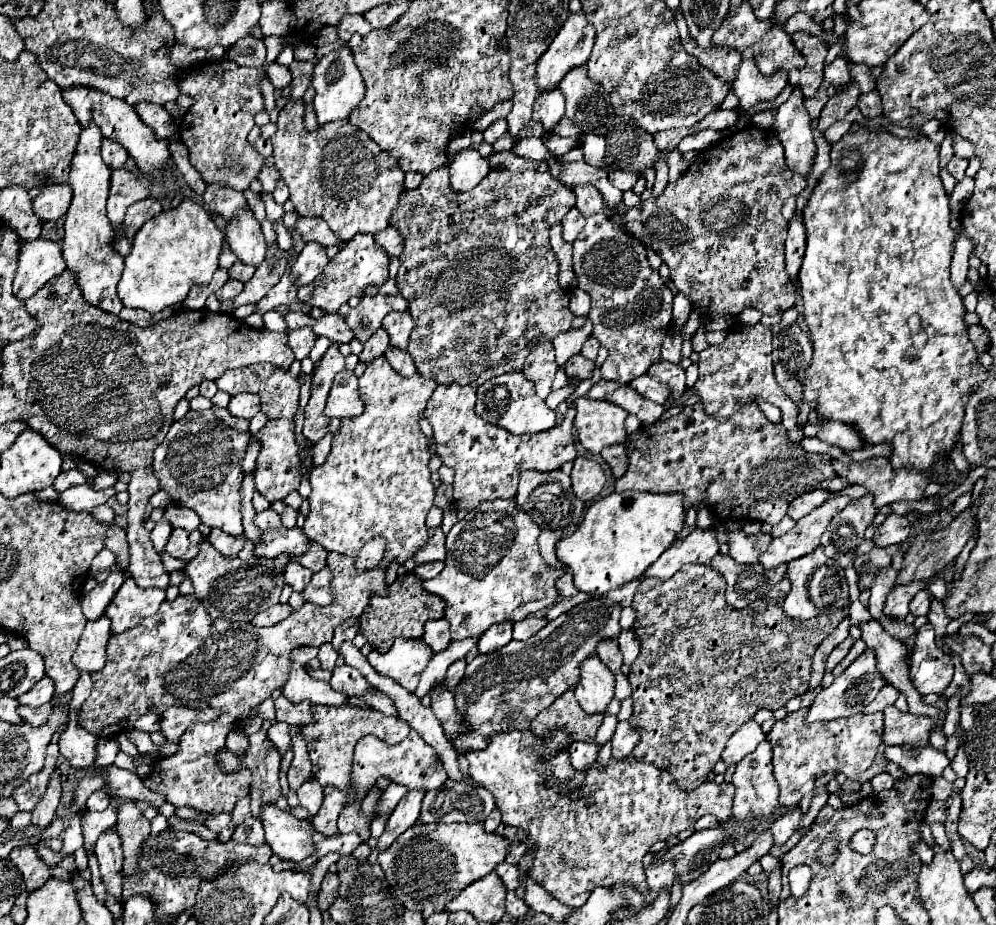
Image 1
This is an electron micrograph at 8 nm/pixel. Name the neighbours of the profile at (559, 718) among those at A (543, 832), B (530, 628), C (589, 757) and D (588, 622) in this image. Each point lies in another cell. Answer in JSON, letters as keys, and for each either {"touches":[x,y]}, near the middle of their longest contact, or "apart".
{"A":{"touches":[533,734]},"B":"apart","C":{"touches":[581,741]},"D":{"touches":[549,706]}}

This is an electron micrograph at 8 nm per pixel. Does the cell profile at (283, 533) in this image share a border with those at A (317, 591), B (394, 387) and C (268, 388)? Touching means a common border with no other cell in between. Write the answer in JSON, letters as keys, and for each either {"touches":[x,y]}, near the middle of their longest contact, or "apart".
{"A":"apart","B":{"touches":[305,535]},"C":"apart"}

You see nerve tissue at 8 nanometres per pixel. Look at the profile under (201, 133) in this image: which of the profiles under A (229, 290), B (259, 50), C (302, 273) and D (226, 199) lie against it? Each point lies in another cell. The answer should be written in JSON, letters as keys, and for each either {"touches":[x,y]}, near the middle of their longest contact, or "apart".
{"A":"apart","B":{"touches":[242,64]},"C":"apart","D":{"touches":[225,185]}}

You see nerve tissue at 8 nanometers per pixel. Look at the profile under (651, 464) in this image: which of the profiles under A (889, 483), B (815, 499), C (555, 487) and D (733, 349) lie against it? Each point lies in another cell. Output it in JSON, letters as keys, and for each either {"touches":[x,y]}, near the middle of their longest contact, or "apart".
{"A":{"touches":[838,473]},"B":{"touches":[808,491]},"C":"apart","D":{"touches":[724,417]}}

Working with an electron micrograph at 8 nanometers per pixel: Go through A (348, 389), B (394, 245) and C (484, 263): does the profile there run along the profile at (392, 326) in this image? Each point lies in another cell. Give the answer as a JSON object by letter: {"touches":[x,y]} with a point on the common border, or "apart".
{"A":"apart","B":"apart","C":{"touches":[411,330]}}

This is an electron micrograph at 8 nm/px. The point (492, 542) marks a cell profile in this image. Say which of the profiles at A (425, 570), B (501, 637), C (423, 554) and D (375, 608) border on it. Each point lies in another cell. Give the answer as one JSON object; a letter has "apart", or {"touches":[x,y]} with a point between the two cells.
{"A":{"touches":[438,573]},"B":{"touches":[493,624]},"C":{"touches":[445,548]},"D":{"touches":[435,595]}}

